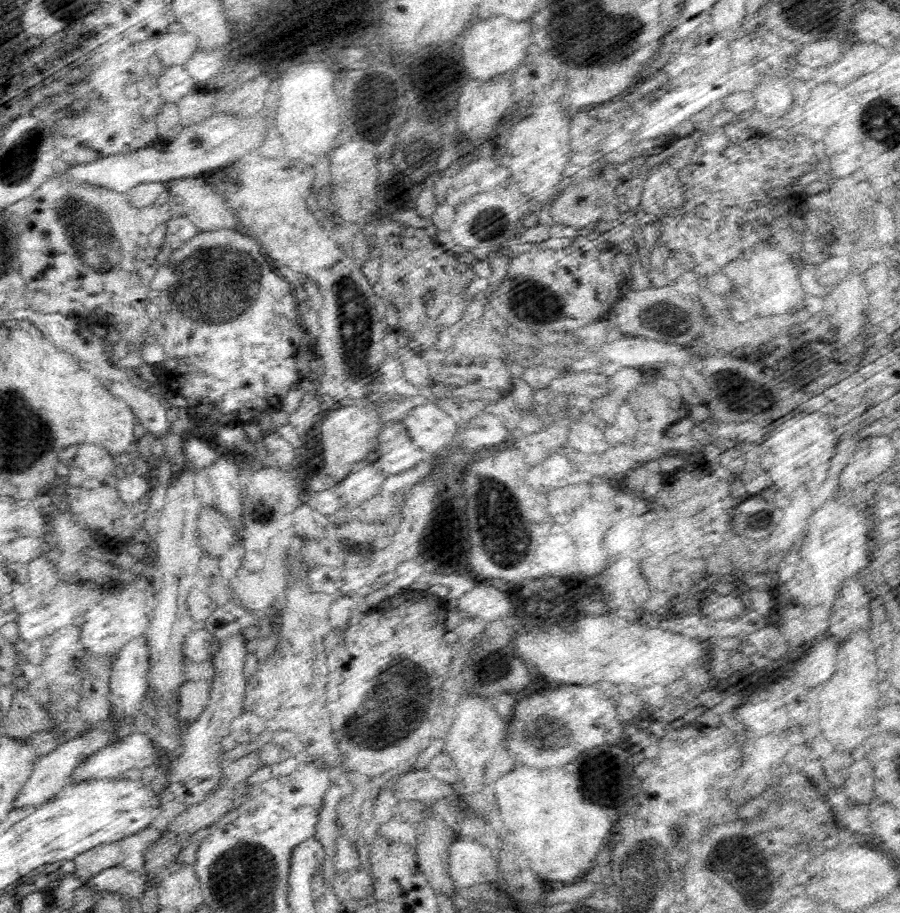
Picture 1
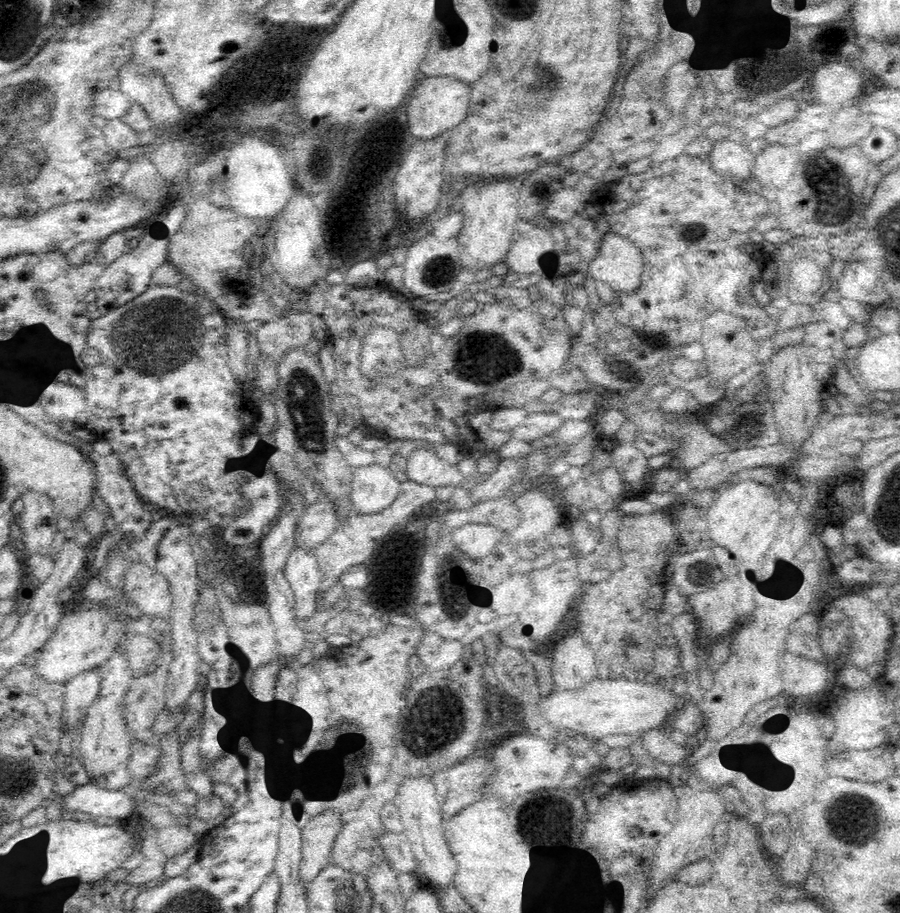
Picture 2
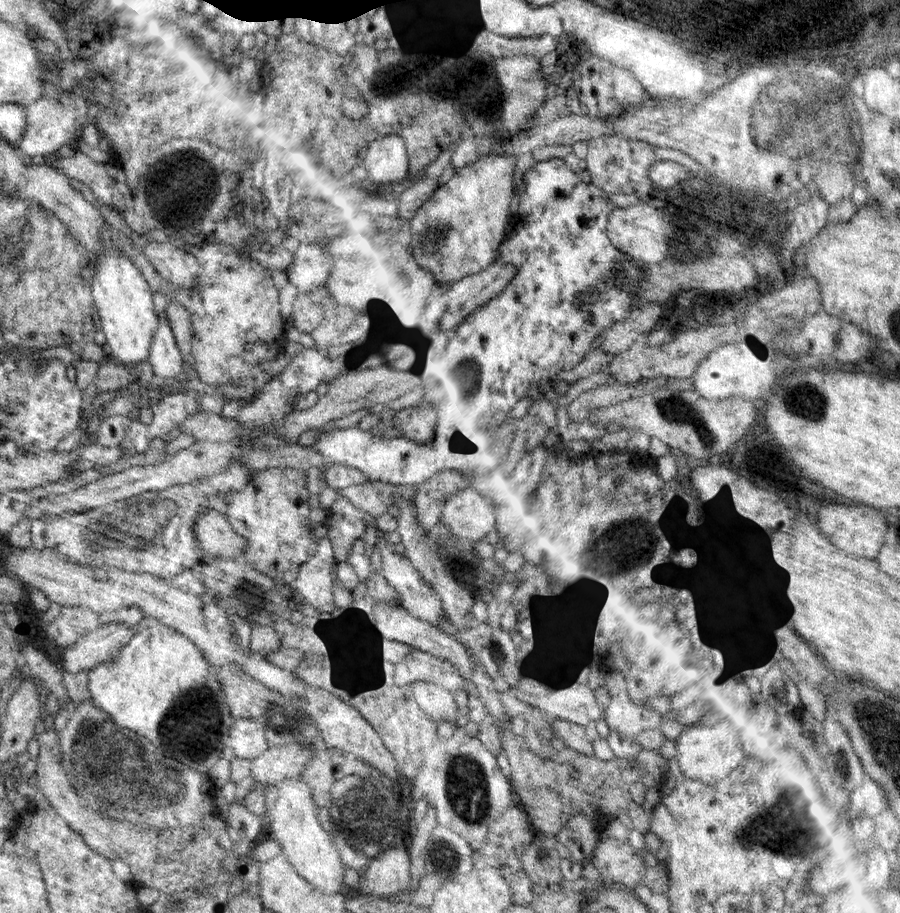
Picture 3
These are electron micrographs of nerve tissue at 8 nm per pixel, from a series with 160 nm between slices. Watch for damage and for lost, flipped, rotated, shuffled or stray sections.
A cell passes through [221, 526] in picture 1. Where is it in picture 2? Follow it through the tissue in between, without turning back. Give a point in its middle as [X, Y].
[150, 591]

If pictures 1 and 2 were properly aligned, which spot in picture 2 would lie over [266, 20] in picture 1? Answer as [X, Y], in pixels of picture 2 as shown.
[211, 66]

